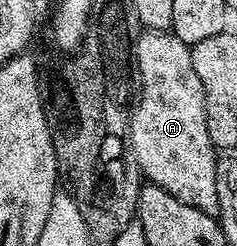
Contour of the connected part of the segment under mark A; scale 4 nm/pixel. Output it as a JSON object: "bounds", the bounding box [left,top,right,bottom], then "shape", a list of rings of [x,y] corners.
{"bounds":[129,30,218,216],"shape":[[[144,30],[134,40],[134,57],[140,76],[139,96],[131,113],[129,128],[129,151],[132,156],[135,154],[134,166],[150,182],[165,189],[173,197],[185,201],[185,205],[193,205],[193,209],[201,209],[207,215],[218,216],[215,172],[217,148],[211,144],[209,137],[205,93],[201,89],[201,77],[197,77],[197,72],[193,70],[190,46],[182,43],[174,33]]]}

